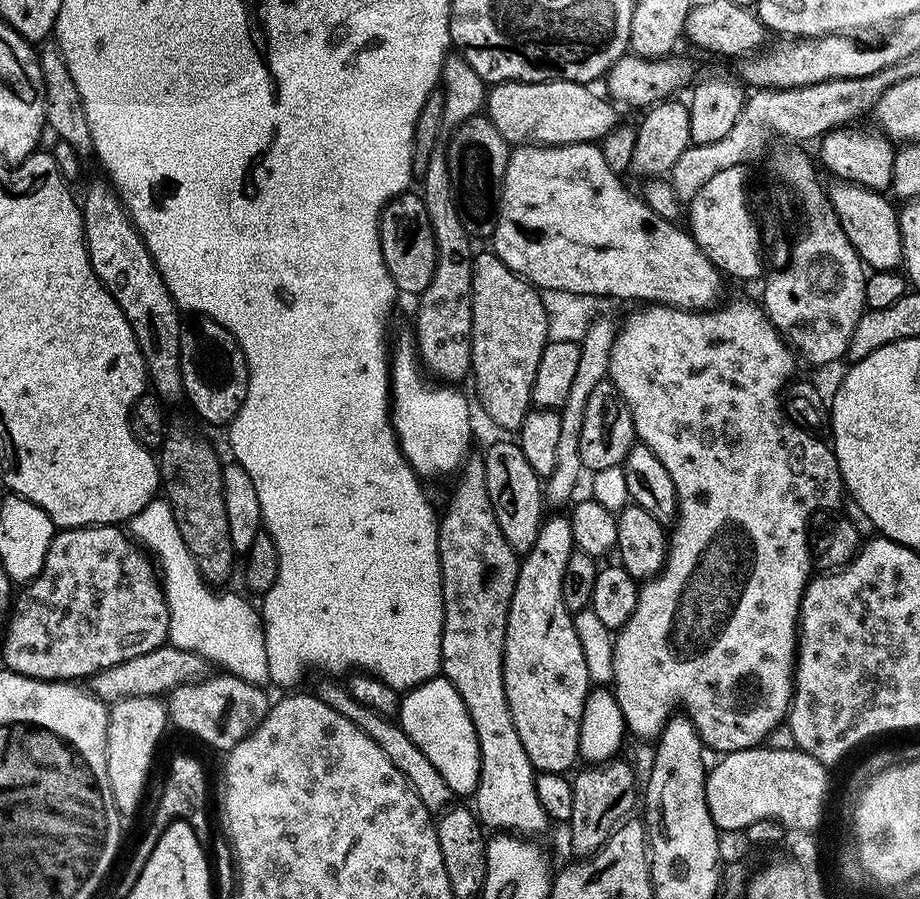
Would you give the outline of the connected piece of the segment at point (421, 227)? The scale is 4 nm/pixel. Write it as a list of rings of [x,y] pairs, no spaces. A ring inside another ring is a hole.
[[[415,191],[400,193],[380,211],[380,245],[384,265],[396,283],[397,293],[419,294],[426,290],[426,286],[430,286],[436,265],[436,239],[424,200]]]

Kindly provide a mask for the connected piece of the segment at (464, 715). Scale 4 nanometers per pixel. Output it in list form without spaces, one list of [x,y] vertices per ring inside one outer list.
[[[437,674],[418,687],[407,689],[400,701],[398,723],[414,746],[430,758],[434,770],[446,778],[446,786],[450,786],[453,794],[471,797],[475,793],[480,777],[478,734],[474,734],[474,722],[470,722],[466,702],[462,702],[458,690],[454,690],[450,681]]]

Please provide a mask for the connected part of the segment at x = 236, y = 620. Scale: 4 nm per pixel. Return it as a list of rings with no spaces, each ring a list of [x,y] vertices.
[[[151,500],[127,521],[126,528],[131,539],[158,561],[164,596],[168,599],[167,643],[173,648],[198,654],[209,665],[216,667],[217,664],[220,667],[217,669],[242,678],[248,684],[267,685],[270,662],[266,662],[266,638],[261,613],[257,609],[255,612],[242,597],[224,592],[228,590],[213,590],[204,581],[190,550],[186,550],[186,542],[182,542],[178,522],[174,522],[174,514],[167,500]]]

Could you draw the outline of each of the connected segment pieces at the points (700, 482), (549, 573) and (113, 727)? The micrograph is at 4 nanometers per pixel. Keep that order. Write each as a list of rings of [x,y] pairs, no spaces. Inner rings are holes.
[[[736,300],[725,308],[717,307],[715,310],[685,310],[672,308],[669,304],[648,302],[637,308],[640,309],[630,313],[624,324],[622,320],[619,325],[610,354],[607,379],[620,391],[634,418],[637,441],[658,454],[658,462],[666,466],[666,471],[674,480],[678,515],[670,532],[668,556],[664,559],[663,569],[639,585],[634,614],[630,614],[630,618],[615,633],[610,684],[622,710],[625,729],[640,740],[655,741],[666,721],[681,704],[684,707],[681,708],[683,715],[698,730],[705,749],[712,751],[713,748],[717,754],[725,754],[754,748],[763,745],[774,729],[785,723],[788,709],[792,707],[800,603],[810,579],[808,571],[812,568],[812,560],[814,564],[814,556],[808,553],[808,519],[815,508],[823,504],[840,504],[846,500],[844,479],[831,447],[825,441],[823,444],[816,434],[788,419],[788,413],[784,411],[782,397],[790,381],[797,375],[798,356],[779,330],[769,322],[767,312],[759,303]]]
[[[567,515],[551,516],[541,523],[534,546],[529,552],[523,553],[520,560],[504,639],[504,685],[514,726],[518,726],[518,738],[522,738],[526,758],[530,758],[533,769],[537,773],[564,774],[572,763],[577,763],[580,754],[580,723],[584,704],[588,701],[590,681],[573,613],[568,611],[566,602],[562,602],[562,582],[567,577],[570,554],[574,551],[572,521]]]
[[[131,696],[117,700],[108,710],[108,733],[106,734],[106,770],[110,782],[110,794],[121,814],[132,812],[144,796],[144,787],[148,784],[148,771],[152,768],[152,759],[156,756],[156,747],[164,736],[164,727],[169,727],[167,707],[154,696]]]

